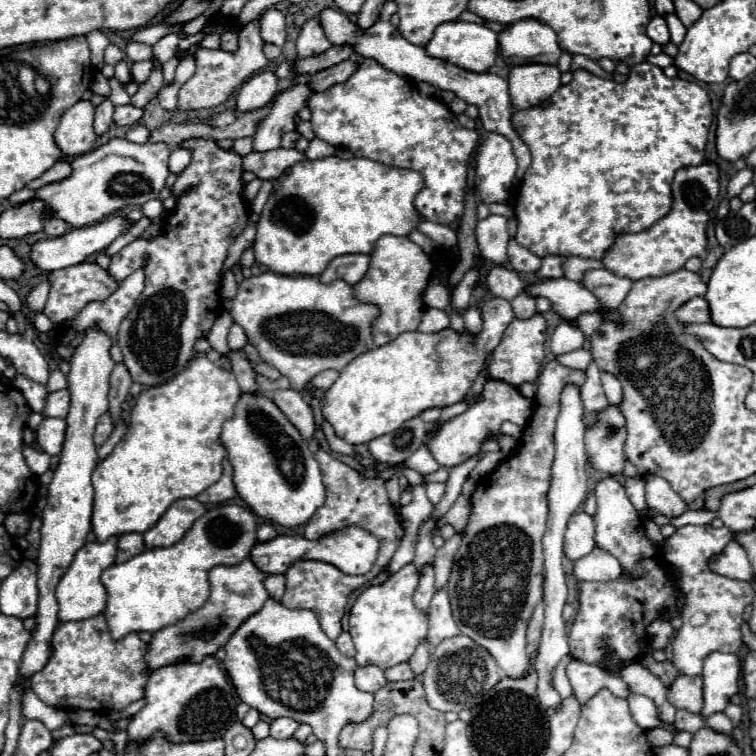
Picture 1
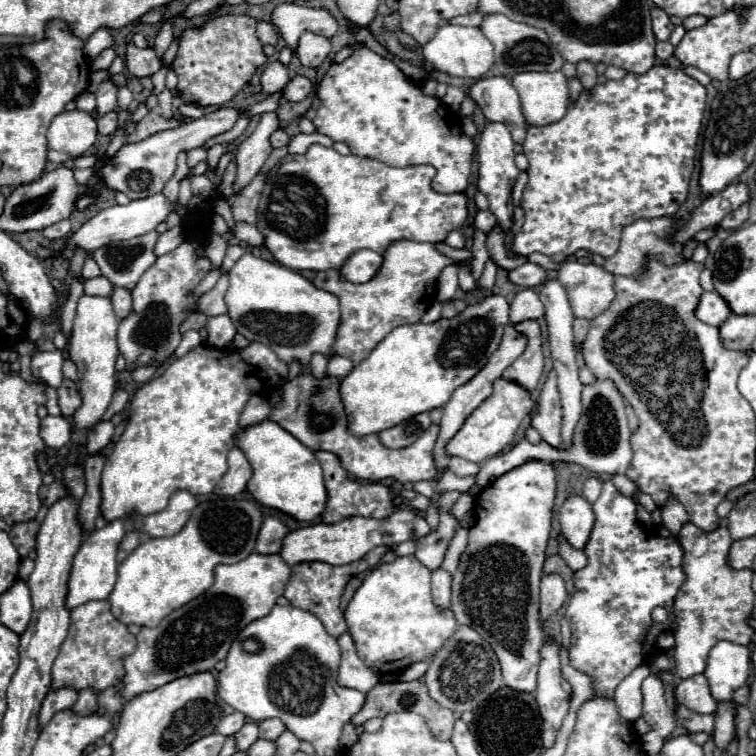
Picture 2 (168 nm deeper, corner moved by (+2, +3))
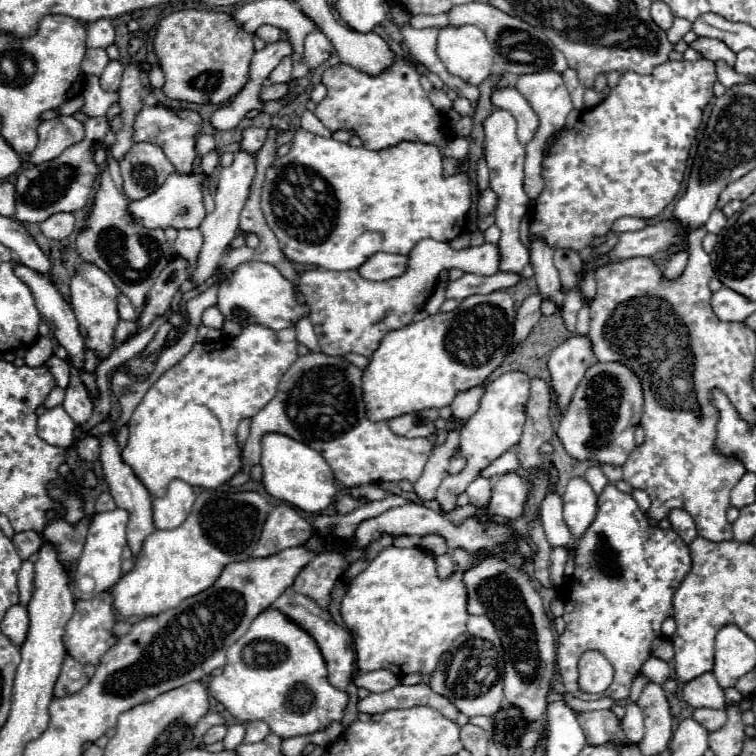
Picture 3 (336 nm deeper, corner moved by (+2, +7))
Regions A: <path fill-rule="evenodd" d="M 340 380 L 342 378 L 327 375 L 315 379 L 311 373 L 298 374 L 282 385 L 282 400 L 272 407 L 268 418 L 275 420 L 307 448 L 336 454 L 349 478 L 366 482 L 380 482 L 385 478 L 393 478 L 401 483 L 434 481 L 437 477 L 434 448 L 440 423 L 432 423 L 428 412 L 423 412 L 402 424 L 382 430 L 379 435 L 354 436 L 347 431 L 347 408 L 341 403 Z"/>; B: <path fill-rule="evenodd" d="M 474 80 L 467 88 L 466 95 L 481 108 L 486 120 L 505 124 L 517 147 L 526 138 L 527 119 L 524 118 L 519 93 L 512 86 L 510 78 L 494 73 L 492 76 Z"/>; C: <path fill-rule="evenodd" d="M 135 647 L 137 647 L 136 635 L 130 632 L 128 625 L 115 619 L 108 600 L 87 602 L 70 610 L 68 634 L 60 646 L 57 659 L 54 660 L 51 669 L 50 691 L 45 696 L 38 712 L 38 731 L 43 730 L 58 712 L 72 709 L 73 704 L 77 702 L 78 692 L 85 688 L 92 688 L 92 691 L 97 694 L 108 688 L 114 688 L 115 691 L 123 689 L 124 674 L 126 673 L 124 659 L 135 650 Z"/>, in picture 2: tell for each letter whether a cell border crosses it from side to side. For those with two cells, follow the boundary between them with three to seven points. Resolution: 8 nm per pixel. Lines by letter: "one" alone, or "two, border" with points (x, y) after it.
A: two, border (431, 422), (417, 439), (406, 447), (396, 449), (385, 447), (378, 441), (378, 435)
B: one
C: two, border (50, 691), (70, 686), (77, 693)

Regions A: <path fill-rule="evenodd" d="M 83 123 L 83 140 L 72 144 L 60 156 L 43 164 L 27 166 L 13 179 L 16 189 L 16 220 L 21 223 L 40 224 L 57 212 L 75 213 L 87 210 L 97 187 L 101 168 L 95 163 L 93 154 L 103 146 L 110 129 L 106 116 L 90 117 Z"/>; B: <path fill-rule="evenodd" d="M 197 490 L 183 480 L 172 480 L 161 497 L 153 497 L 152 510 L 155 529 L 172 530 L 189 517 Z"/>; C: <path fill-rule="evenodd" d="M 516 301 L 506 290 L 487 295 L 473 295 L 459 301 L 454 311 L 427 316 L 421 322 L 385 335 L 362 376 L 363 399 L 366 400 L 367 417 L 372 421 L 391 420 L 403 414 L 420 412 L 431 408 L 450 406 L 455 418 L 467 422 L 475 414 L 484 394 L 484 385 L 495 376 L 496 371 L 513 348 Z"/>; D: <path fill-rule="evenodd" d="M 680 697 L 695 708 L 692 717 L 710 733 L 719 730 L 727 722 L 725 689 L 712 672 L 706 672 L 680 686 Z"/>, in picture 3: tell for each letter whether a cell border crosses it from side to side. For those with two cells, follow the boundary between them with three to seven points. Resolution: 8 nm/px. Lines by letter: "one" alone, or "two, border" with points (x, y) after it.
A: one
B: one
C: two, border (483, 385), (461, 391), (452, 400), (450, 405)
D: two, border (695, 709), (697, 707), (725, 709)

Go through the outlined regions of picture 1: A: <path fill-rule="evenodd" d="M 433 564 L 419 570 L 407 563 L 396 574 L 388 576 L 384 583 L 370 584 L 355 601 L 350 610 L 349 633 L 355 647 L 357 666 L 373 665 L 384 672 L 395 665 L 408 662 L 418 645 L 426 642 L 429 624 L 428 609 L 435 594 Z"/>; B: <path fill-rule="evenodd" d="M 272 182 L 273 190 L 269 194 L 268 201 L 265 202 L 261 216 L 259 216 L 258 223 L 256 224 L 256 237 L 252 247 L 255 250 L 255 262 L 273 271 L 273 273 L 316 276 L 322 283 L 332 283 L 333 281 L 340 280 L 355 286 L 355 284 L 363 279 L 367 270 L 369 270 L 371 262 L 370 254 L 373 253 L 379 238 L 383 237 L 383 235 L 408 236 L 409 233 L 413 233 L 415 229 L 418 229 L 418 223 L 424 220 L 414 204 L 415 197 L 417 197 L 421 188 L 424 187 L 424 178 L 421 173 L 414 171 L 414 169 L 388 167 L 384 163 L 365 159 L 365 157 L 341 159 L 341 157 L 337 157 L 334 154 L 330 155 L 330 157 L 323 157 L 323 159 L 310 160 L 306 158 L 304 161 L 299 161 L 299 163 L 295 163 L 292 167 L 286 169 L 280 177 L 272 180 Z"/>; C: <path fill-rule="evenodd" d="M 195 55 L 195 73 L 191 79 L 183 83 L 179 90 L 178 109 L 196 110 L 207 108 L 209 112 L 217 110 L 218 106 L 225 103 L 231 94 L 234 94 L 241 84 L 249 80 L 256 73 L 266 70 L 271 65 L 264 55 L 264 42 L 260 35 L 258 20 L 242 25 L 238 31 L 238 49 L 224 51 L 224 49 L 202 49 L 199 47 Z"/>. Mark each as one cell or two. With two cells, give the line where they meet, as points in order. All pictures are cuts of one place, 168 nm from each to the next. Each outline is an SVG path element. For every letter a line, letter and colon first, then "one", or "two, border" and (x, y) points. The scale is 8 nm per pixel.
A: two, border (421, 570), (416, 589), (412, 594), (412, 600), (419, 608), (427, 612)
B: two, border (369, 254), (340, 254), (317, 277)
C: one

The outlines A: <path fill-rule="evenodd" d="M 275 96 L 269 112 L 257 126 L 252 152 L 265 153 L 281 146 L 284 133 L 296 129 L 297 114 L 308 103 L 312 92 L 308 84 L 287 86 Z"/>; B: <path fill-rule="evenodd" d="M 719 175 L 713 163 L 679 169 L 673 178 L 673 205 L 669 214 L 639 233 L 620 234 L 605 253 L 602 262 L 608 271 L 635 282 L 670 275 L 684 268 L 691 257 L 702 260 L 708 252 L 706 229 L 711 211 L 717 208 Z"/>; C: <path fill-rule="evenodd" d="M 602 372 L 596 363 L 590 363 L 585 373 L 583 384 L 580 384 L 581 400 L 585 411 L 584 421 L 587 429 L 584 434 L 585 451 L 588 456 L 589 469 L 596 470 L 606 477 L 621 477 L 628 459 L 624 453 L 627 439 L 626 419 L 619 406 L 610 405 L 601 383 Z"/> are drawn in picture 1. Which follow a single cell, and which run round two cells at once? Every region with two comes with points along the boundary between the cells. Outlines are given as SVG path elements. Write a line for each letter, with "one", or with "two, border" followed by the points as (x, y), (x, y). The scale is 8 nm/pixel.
A: one
B: one
C: two, border (609, 404), (596, 413), (596, 419), (587, 428)

